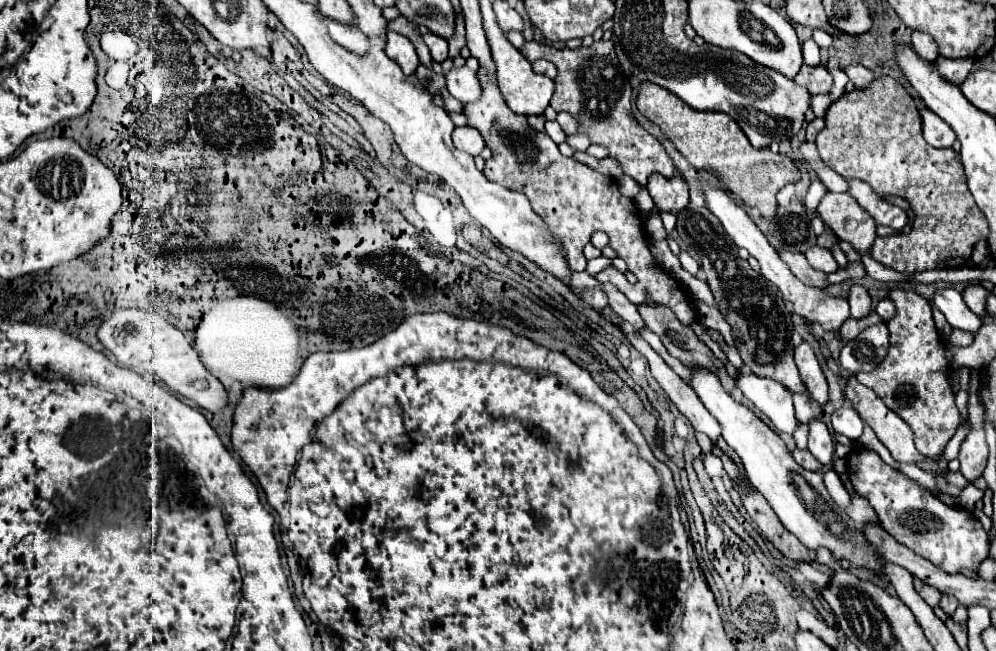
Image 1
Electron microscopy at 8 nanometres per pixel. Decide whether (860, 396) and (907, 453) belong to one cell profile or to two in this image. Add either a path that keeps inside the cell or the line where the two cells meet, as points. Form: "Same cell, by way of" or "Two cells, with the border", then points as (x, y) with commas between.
Same cell, by way of (886, 427)

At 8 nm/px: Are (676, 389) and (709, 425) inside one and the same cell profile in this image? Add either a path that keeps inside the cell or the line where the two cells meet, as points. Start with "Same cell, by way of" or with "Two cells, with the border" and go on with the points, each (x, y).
Same cell, by way of (691, 405)

